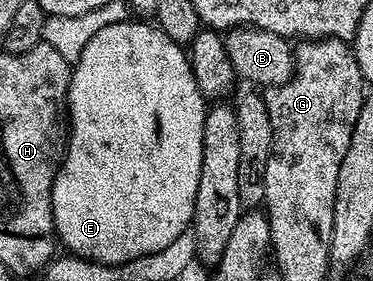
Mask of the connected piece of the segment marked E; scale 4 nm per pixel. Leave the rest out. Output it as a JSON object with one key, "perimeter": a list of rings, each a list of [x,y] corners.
{"perimeter":[[[134,21],[116,23],[115,25],[107,25],[107,29],[99,29],[99,33],[95,33],[95,37],[91,37],[91,41],[87,41],[87,49],[83,49],[79,61],[72,64],[73,76],[69,82],[69,93],[67,96],[69,101],[69,141],[65,149],[65,157],[61,161],[61,168],[57,171],[57,176],[55,177],[55,185],[51,189],[53,230],[59,240],[60,246],[62,248],[65,247],[64,250],[68,252],[68,254],[78,255],[81,259],[90,259],[96,263],[106,263],[107,265],[119,265],[127,261],[135,261],[135,257],[147,257],[147,253],[159,253],[159,249],[167,249],[167,245],[171,245],[171,241],[175,241],[175,237],[179,237],[185,231],[190,230],[193,214],[195,213],[195,193],[199,189],[199,169],[203,165],[203,125],[205,124],[207,100],[205,96],[199,93],[199,85],[195,85],[195,73],[189,64],[189,56],[186,48],[182,46],[182,44],[171,41],[171,37],[167,37],[167,33],[152,22],[133,22]]]}

